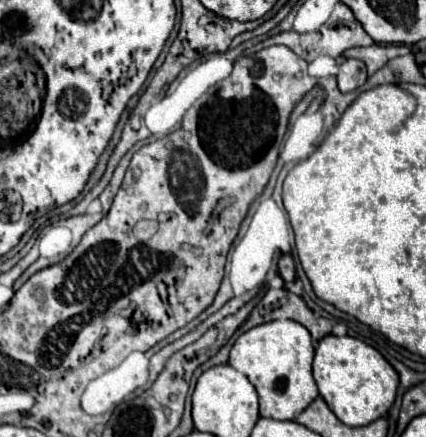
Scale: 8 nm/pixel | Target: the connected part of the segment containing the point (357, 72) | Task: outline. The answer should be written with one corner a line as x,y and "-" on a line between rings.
348,58
340,64
340,72
338,72
338,88
340,92
352,92
356,88
360,88
368,78
366,66
364,62
356,60
356,58

